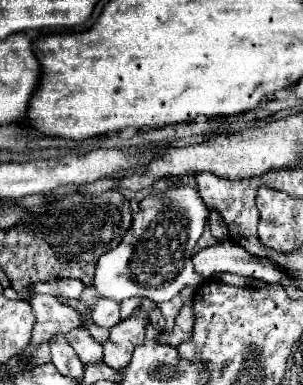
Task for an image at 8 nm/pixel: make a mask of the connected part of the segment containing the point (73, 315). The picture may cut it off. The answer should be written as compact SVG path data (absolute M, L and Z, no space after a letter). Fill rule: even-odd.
M34 293L30 297L30 305L34 309L34 333L30 337L30 345L22 351L22 355L32 355L38 345L50 341L56 333L70 333L74 329L88 329L88 317L68 305L58 303L52 295Z

